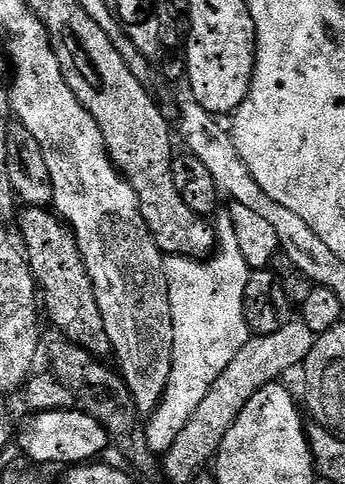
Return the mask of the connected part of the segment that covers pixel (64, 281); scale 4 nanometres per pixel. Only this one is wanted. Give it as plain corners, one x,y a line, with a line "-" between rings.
28,206
23,211
19,213
20,236
24,239
28,267
42,293
43,307
44,304
48,307
48,316
54,327
64,331
61,333
71,334
89,350
95,349
96,339
104,336
104,323
96,305
96,291
92,289
92,280
72,229
47,207

